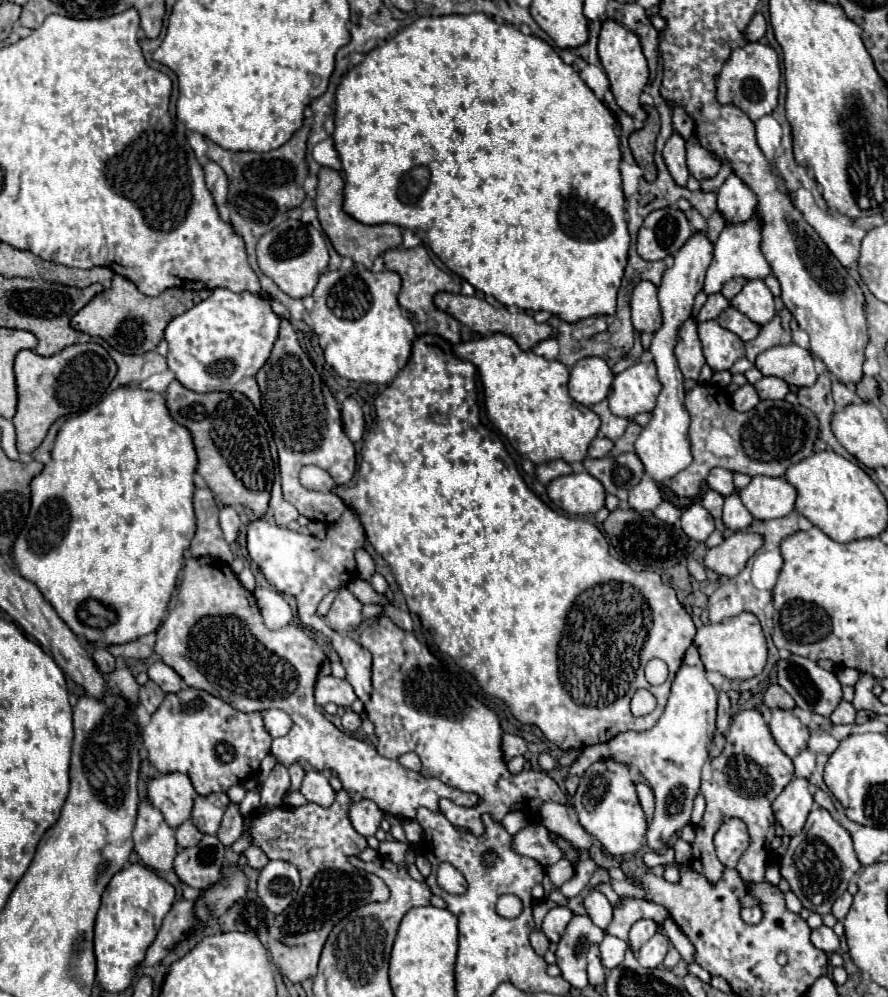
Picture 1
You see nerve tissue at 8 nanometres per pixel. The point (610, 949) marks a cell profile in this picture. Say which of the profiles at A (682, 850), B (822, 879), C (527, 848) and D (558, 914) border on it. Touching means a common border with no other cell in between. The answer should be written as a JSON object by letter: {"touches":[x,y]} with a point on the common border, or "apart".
{"A":"apart","B":"apart","C":"apart","D":"apart"}

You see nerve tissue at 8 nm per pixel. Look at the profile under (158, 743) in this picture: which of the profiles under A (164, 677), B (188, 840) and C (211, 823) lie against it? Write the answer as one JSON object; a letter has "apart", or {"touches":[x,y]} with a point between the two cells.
{"A":{"touches":[175,691]},"B":"apart","C":{"touches":[211,793]}}

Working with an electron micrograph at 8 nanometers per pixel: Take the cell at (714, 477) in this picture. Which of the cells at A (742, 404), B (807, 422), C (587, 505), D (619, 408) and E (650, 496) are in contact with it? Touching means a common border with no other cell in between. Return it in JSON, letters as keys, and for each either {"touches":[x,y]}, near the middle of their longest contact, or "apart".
{"A":"apart","B":{"touches":[717,467]},"C":"apart","D":"apart","E":"apart"}

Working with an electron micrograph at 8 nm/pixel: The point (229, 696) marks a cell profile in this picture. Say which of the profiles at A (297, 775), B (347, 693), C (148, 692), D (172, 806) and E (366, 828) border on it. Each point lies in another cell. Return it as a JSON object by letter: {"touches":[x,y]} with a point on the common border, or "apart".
{"A":{"touches":[295,763]},"B":{"touches":[313,693]},"C":"apart","D":"apart","E":{"touches":[372,801]}}

